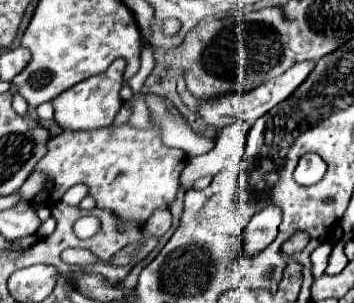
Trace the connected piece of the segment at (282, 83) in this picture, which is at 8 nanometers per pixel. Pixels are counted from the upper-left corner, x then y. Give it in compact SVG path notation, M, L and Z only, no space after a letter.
M304 61L304 63L296 63L294 67L290 67L290 71L282 73L280 77L256 87L254 91L248 91L248 93L242 93L242 95L224 95L224 97L218 97L218 99L212 99L212 101L206 101L206 103L200 103L200 115L202 119L212 125L212 127L226 127L234 121L248 121L248 123L254 123L258 117L262 117L264 113L268 113L272 107L276 107L278 103L282 103L284 99L288 99L304 81L306 77L312 73L314 69L314 63L310 61Z

